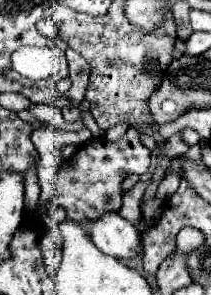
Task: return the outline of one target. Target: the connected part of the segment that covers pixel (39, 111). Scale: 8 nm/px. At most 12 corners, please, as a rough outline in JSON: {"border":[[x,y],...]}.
{"border":[[32,104],[33,117],[57,129],[77,131],[83,122],[65,122],[61,111]]}

